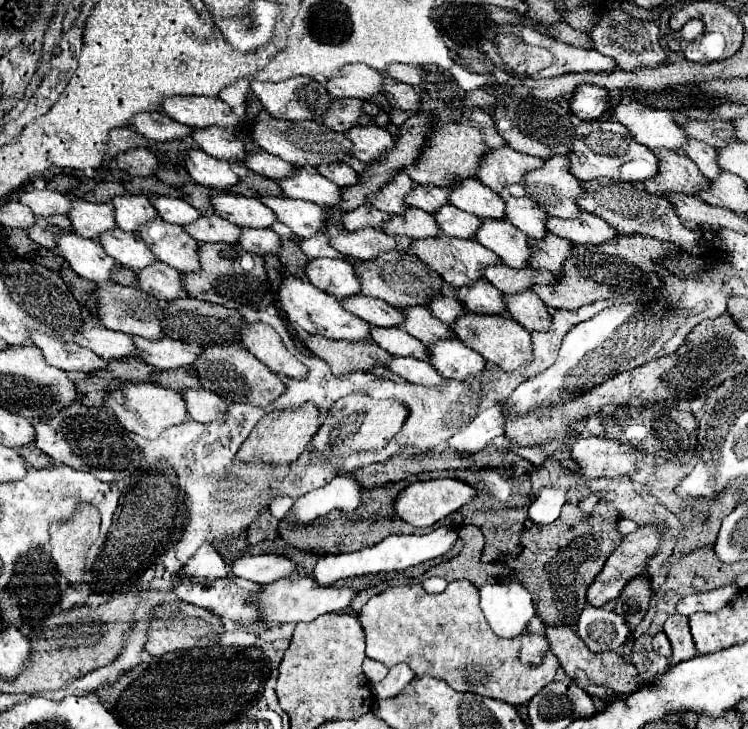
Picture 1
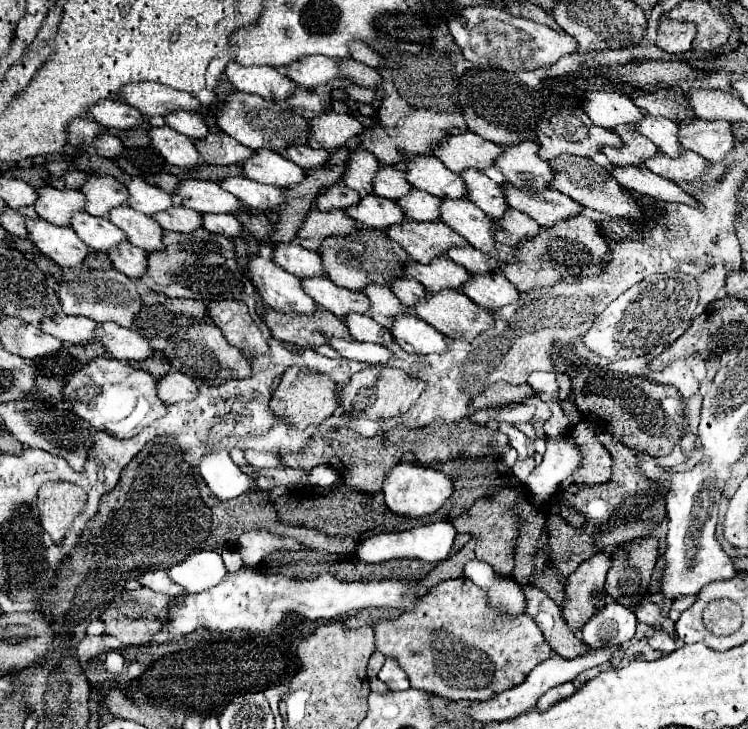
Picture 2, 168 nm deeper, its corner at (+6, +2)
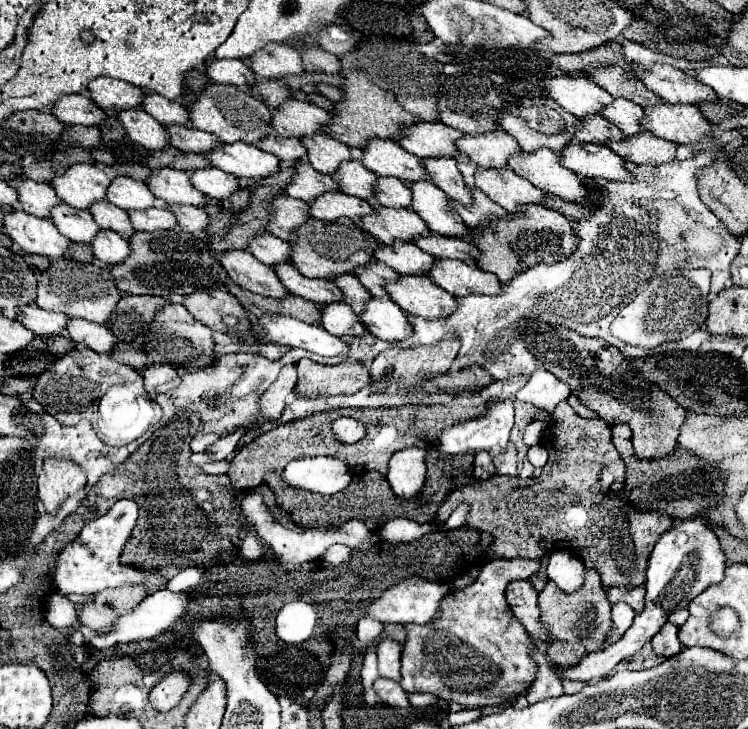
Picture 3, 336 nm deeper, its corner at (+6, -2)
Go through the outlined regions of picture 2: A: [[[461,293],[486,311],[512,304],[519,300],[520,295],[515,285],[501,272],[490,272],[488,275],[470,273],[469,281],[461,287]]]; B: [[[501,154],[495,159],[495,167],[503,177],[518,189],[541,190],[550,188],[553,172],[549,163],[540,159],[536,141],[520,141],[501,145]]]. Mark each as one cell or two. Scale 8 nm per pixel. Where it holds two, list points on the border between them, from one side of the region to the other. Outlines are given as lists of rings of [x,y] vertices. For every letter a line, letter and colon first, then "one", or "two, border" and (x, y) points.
A: one
B: one

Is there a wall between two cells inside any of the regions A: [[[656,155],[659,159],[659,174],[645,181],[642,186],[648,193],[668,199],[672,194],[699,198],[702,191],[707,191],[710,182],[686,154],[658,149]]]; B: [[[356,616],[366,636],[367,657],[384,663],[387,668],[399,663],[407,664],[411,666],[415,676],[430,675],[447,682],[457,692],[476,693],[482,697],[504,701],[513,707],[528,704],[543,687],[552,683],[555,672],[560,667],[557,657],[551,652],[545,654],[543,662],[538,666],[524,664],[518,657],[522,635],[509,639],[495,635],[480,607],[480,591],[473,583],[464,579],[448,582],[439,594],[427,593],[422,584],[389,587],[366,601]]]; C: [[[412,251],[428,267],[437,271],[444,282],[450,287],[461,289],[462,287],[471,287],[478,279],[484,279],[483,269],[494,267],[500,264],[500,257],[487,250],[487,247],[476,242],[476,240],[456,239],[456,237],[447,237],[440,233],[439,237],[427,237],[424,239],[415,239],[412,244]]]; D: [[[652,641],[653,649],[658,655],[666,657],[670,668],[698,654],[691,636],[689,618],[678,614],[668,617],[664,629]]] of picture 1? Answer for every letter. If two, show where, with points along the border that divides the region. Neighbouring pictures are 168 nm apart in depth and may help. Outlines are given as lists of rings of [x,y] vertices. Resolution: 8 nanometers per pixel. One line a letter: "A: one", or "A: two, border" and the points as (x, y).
A: one
B: one
C: one
D: two, border (662, 632), (670, 642), (671, 654), (668, 659)

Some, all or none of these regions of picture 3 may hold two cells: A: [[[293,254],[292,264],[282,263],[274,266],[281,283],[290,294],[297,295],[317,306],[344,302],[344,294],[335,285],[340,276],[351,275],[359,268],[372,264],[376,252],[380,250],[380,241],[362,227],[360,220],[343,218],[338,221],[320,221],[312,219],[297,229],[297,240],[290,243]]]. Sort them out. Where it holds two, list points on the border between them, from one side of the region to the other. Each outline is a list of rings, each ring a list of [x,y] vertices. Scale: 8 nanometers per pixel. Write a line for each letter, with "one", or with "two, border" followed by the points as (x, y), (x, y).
A: two, border (292, 263), (306, 276), (334, 282)

